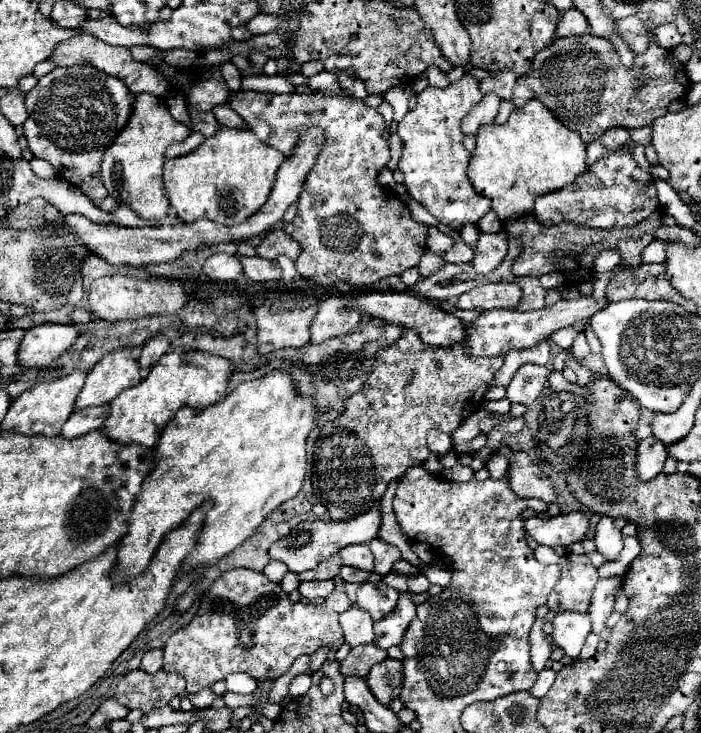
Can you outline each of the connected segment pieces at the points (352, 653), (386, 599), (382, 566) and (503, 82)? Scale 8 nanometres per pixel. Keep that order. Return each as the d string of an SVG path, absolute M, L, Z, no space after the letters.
M363 644L363 646L355 646L349 650L347 658L341 662L341 672L343 676L347 674L355 674L365 678L371 670L371 666L375 666L377 662L385 660L387 652L383 648L379 648L377 644Z
M383 580L365 582L357 588L357 606L367 610L375 622L379 622L381 618L393 612L397 598L399 598L399 592L387 586Z
M379 538L371 540L371 542L369 542L369 548L371 548L373 556L375 556L375 568L373 568L373 572L379 574L379 576L385 576L385 574L393 568L393 564L395 564L397 560L401 560L399 550L397 550L395 546L391 546L391 544L379 540Z
M501 68L497 72L491 72L489 78L483 78L479 82L479 88L483 94L487 92L495 92L499 98L511 100L513 98L513 84L515 84L517 76L515 72L511 72L509 68Z

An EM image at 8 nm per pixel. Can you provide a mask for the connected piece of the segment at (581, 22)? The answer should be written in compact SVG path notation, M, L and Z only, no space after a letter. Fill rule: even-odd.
M571 8L561 14L557 36L579 36L587 32L589 32L589 22L577 8Z

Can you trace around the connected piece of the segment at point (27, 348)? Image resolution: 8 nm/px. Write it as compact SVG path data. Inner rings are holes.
M45 322L29 328L19 346L19 364L27 368L53 366L57 358L75 342L77 328L73 324Z

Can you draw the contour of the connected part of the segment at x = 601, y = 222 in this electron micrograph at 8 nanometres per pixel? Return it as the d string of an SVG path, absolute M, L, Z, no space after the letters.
M621 146L621 148L609 150L607 154L603 154L593 166L587 168L587 172L577 176L577 180L573 184L569 184L567 188L547 192L547 194L539 196L535 200L533 218L541 226L553 226L553 224L559 224L559 222L573 222L573 224L591 226L591 228L613 228L613 226L637 224L637 222L645 220L649 214L653 214L657 208L659 208L659 198L657 198L655 180L651 178L651 174L647 170L643 170L635 162L633 152L627 146Z

